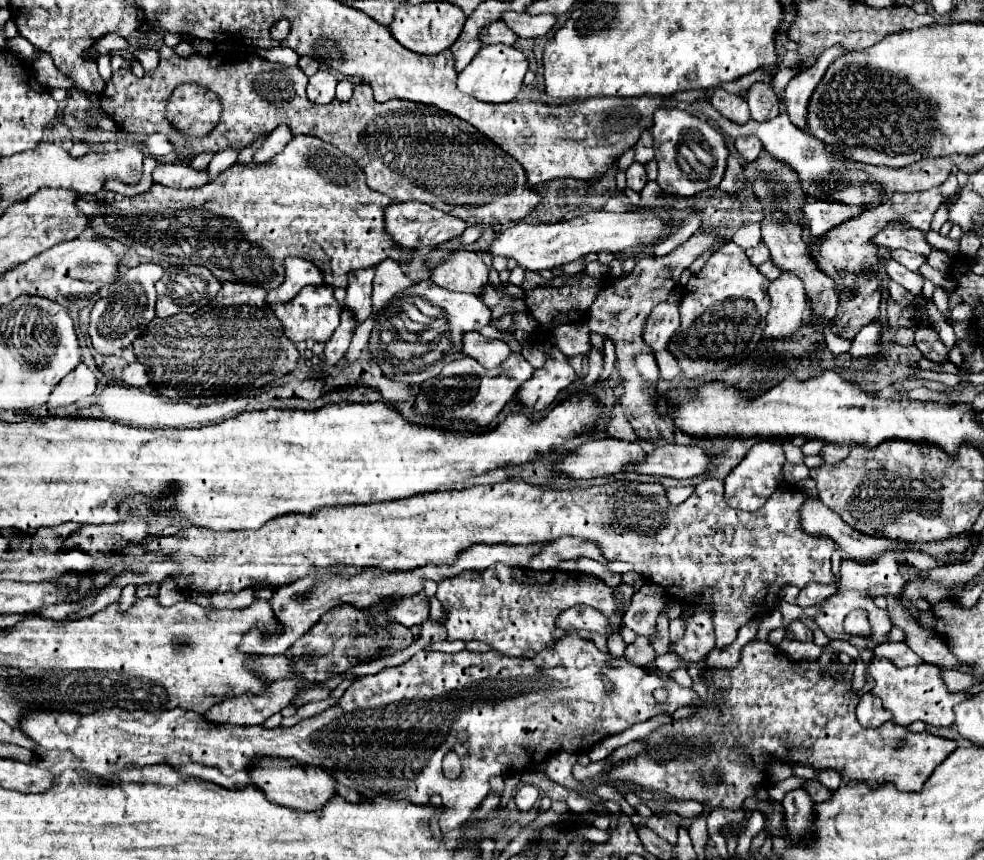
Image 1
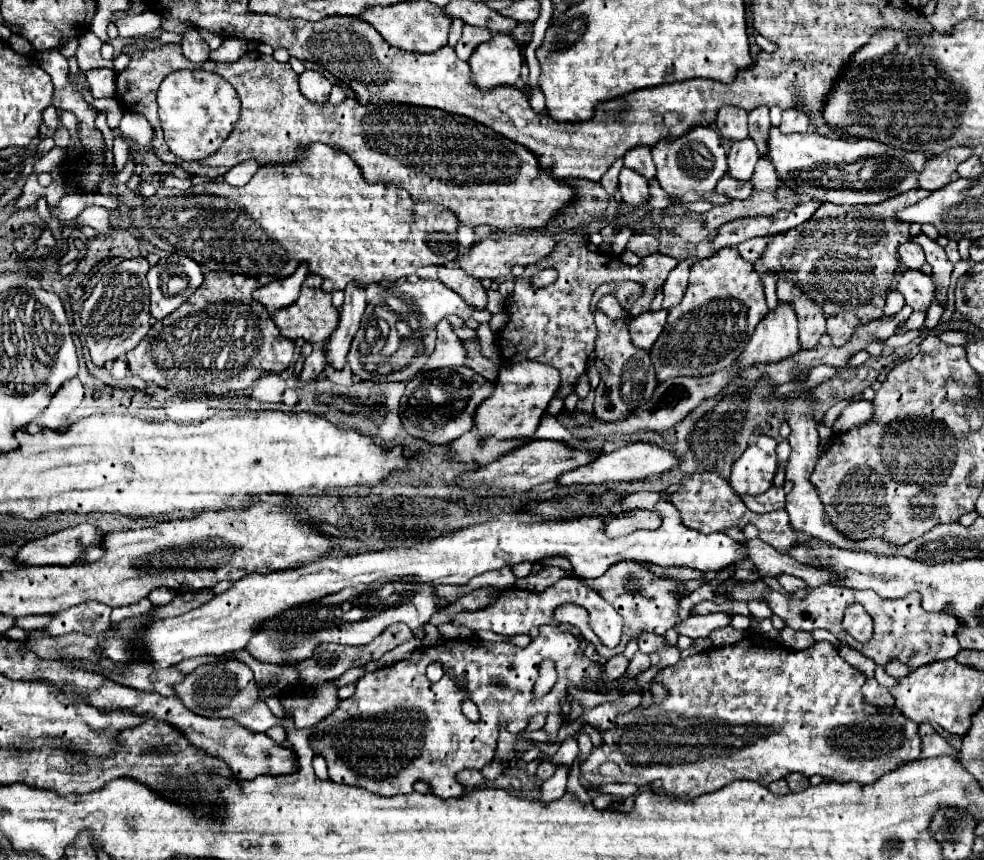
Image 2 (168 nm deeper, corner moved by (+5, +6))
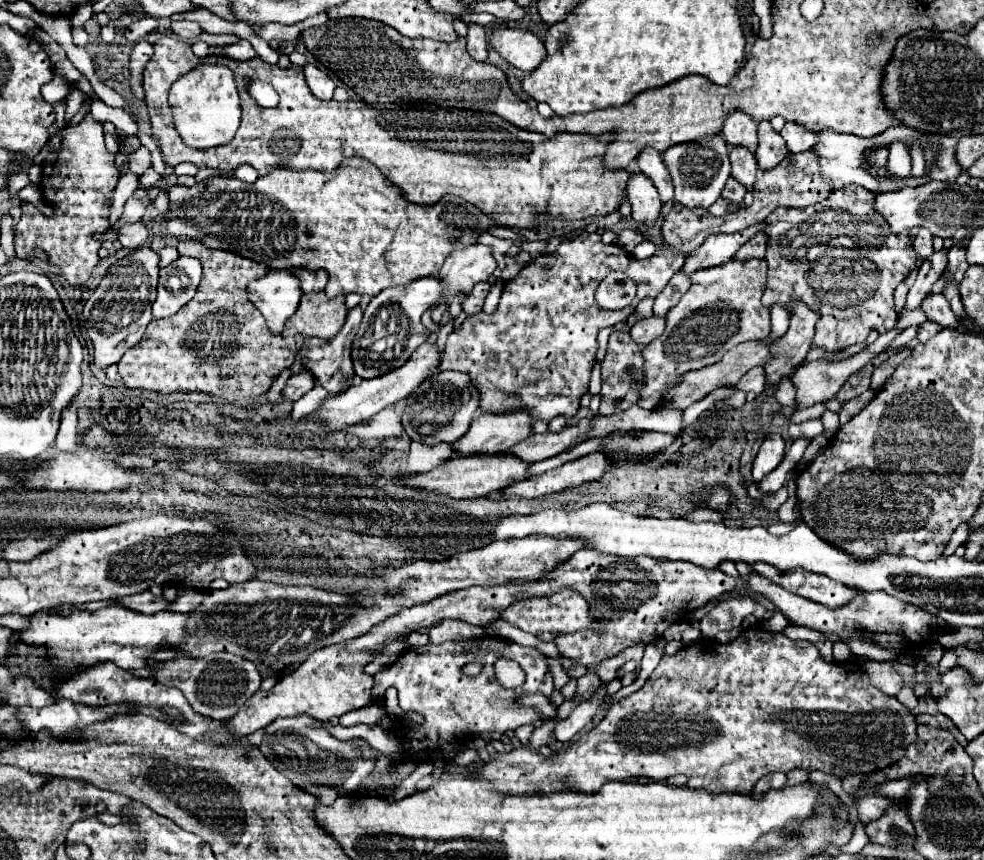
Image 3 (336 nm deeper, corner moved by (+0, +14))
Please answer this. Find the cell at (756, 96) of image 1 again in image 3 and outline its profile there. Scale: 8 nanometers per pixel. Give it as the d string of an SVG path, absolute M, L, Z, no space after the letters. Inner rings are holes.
M761 122L759 124L759 148L755 152L757 164L761 170L771 170L775 168L775 164L779 164L785 156L787 156L787 144L781 138L781 134L777 134L769 122Z

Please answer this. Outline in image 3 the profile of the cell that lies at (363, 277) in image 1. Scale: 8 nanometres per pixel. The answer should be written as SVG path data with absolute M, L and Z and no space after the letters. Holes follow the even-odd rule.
M359 306L349 310L349 316L347 316L347 322L345 322L343 330L333 340L323 342L321 338L307 338L303 348L299 350L299 358L303 362L303 368L307 372L311 372L315 382L319 382L331 394L345 392L347 386L351 386L351 380L355 378L355 370L353 370L353 364L351 364L351 342L353 342L357 330L359 330L361 316L363 316L363 310Z

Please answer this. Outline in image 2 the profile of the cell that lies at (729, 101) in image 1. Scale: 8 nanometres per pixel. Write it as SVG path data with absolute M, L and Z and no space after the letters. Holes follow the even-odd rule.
M724 106L718 110L716 130L728 140L744 140L748 136L748 112L738 106Z

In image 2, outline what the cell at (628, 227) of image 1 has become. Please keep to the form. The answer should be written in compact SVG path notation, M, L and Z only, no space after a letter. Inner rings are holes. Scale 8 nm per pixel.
M506 234L500 238L486 238L476 242L468 254L460 260L456 260L456 266L464 268L470 276L478 278L478 280L492 280L492 278L506 278L510 276L514 266L530 266L536 264L538 260L544 260L546 256L550 256L550 252L554 250L556 240L552 234Z

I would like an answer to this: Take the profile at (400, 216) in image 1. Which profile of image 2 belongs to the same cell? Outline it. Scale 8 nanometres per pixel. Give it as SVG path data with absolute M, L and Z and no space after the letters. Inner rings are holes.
M458 224L458 230L456 230L456 240L458 240L458 244L460 244L462 248L468 248L468 246L472 246L472 244L476 242L472 228L468 228L468 226L464 226L464 224Z

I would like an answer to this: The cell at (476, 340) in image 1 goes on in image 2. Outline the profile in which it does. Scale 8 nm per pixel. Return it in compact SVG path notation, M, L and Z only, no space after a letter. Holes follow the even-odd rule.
M444 318L438 322L438 342L436 350L430 354L428 362L420 372L440 370L440 368L458 368L466 364L466 348L462 348L462 340L456 336L450 322Z

